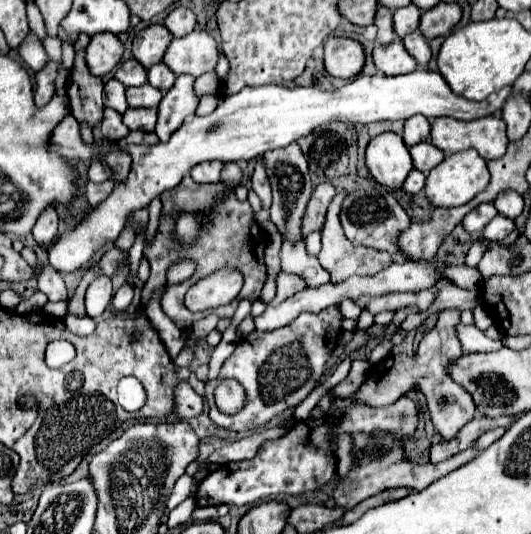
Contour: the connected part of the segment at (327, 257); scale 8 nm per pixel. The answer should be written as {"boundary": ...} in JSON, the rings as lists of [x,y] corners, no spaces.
{"boundary":[[[338,192],[326,212],[326,222],[322,226],[322,250],[318,254],[318,260],[322,264],[324,270],[330,272],[330,278],[332,278],[332,284],[338,284],[350,276],[374,276],[378,274],[380,270],[388,268],[392,264],[390,260],[390,254],[388,252],[378,252],[376,248],[366,248],[366,246],[354,246],[352,242],[348,242],[348,238],[344,238],[344,232],[342,232],[342,226],[340,226],[340,220],[338,220],[338,214],[340,214],[340,202],[344,200],[346,192]]]}

